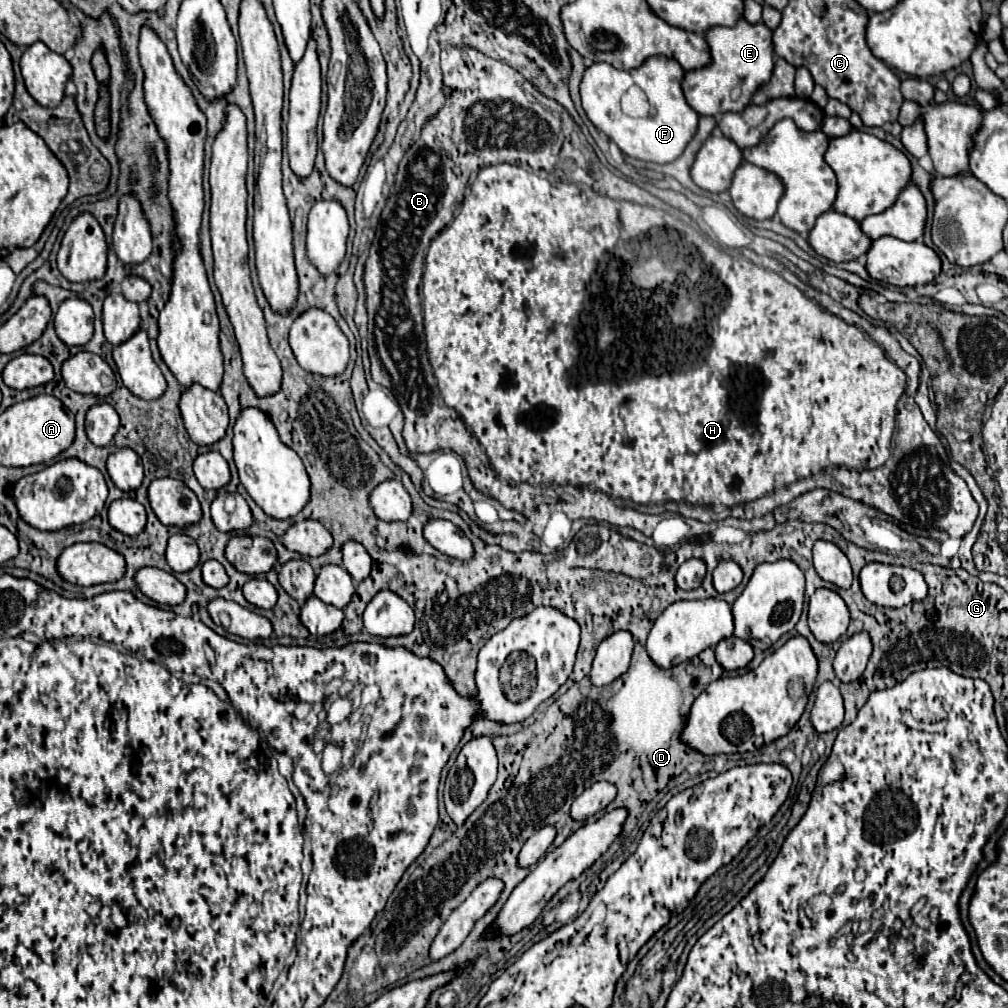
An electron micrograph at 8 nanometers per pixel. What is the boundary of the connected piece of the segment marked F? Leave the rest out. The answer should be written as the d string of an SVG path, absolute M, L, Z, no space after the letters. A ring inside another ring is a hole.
M663 55L649 57L643 65L631 71L619 71L609 63L593 63L585 69L581 79L583 109L589 121L597 129L601 129L613 143L617 143L617 147L625 155L653 163L669 163L683 153L685 145L697 129L697 113L687 105L681 91L683 73L685 71L677 61ZM631 85L639 85L649 99L651 109L645 117L633 119L621 111L619 99Z

